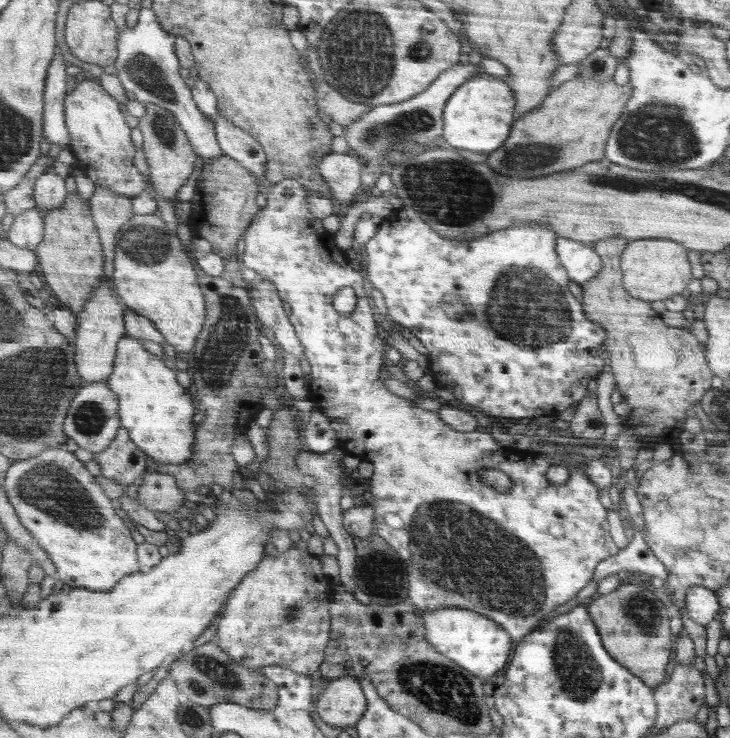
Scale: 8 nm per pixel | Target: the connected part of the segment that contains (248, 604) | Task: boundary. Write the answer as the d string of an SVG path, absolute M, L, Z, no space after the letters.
M292 543L290 549L278 551L276 556L266 554L260 565L250 571L230 593L226 610L218 620L215 642L245 668L262 670L270 665L280 665L303 676L313 677L320 671L320 666L330 652L330 643L334 641L330 607L335 585L334 576L326 572L326 564L322 563L322 555L310 552L308 547L302 548L302 544Z

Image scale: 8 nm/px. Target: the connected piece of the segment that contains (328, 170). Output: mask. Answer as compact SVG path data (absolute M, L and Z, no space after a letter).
M330 153L318 164L321 175L325 177L333 192L333 198L340 201L344 207L346 202L354 199L354 194L362 192L360 173L366 169L366 164L356 153Z

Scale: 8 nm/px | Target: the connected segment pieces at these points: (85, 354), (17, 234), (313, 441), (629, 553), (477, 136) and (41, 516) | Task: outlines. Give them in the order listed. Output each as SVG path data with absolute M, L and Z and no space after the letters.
M104 274L100 280L100 286L96 288L92 298L82 308L82 312L77 313L77 330L74 348L77 350L78 374L83 382L105 382L114 371L116 363L116 344L124 334L124 320L120 303L116 304L115 286L108 282L108 276Z
M37 207L18 216L9 231L9 239L20 248L36 250L43 242L43 211Z
M311 411L304 418L305 423L301 435L308 451L312 453L325 453L336 447L338 437L336 431L330 428L328 417L321 411Z
M634 528L632 540L628 541L628 546L623 548L618 554L598 563L594 580L600 583L600 579L617 574L620 570L631 573L632 578L637 578L641 573L666 580L668 571L666 565L658 557L652 554L651 550L644 542L644 534Z
M488 73L477 74L453 92L444 112L444 138L454 148L488 152L498 150L509 138L514 122L514 98L509 84Z
M50 447L37 457L15 462L2 484L8 491L10 502L16 507L22 523L32 532L34 540L52 559L56 567L54 577L57 582L72 588L88 588L96 592L106 592L116 587L125 576L142 572L138 564L138 536L130 528L130 518L118 512L118 502L114 496L102 488L102 480L86 468L86 460L78 460L74 452L65 447Z

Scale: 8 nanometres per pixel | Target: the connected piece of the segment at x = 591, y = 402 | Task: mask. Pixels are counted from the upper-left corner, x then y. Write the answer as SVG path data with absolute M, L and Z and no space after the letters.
M590 391L590 395L582 399L578 404L578 409L569 423L569 427L574 432L574 436L580 438L602 438L604 434L604 418L596 406L596 393Z

